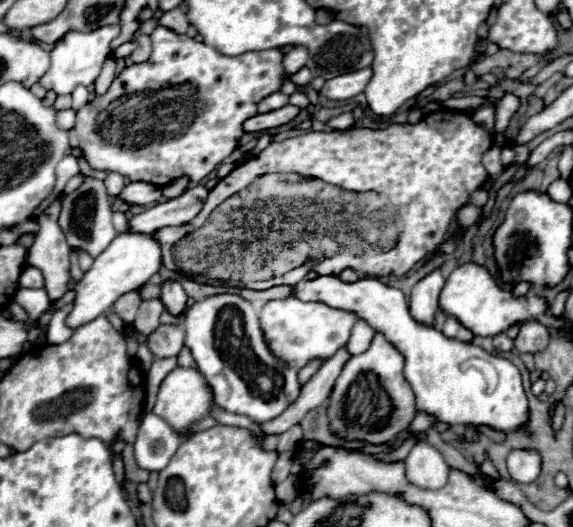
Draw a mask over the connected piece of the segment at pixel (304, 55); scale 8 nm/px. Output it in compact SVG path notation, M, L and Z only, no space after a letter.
M292 47L286 55L284 55L284 71L288 75L296 73L300 67L304 67L304 63L308 61L308 49L306 47Z

